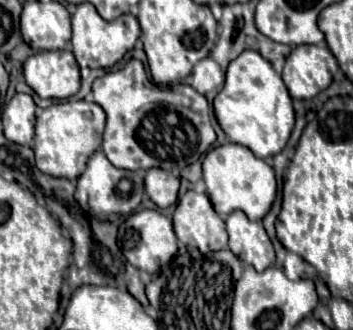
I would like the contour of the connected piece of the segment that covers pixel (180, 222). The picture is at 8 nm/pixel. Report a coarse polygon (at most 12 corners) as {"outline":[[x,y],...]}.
{"outline":[[187,191],[173,213],[179,241],[203,255],[227,247],[205,193]]}

